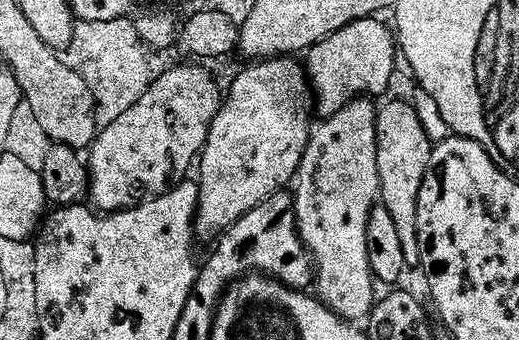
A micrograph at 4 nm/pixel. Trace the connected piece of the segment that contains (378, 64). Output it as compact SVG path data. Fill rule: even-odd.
M377 17L356 20L340 32L320 40L305 55L304 69L316 99L316 114L319 119L336 116L336 112L340 112L340 108L350 102L374 96L370 94L384 93L389 88L390 81L395 80L400 54L396 34L389 25L386 27L378 21L382 20Z

